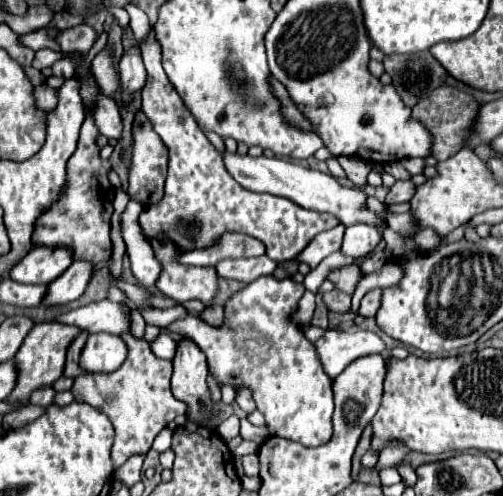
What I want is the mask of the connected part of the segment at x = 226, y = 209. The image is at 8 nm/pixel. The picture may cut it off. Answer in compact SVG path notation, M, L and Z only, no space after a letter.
M154 27L140 41L140 51L148 71L148 79L142 89L142 111L170 151L164 199L140 215L140 225L148 239L164 231L168 239L180 247L180 251L188 251L210 245L226 231L238 231L260 239L266 245L270 259L286 261L300 255L318 233L338 225L338 219L332 215L306 211L296 203L290 203L290 199L268 193L252 193L238 185L238 181L226 171L222 155L216 153L214 145L198 129L194 117L168 81L162 69L162 47L154 35Z

